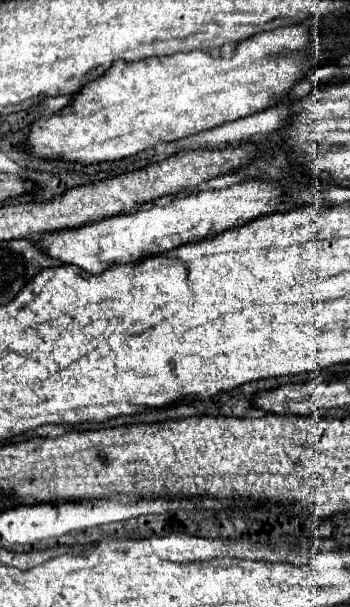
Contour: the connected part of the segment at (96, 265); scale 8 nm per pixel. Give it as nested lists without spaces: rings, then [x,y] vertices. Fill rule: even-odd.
[[[245,181],[225,189],[201,191],[197,195],[175,199],[165,207],[153,205],[151,209],[127,215],[115,215],[109,219],[99,219],[93,223],[85,223],[75,229],[63,229],[45,233],[37,239],[37,247],[43,249],[49,257],[65,263],[77,265],[87,273],[103,273],[113,265],[135,263],[143,257],[153,257],[167,253],[175,247],[197,243],[209,237],[223,233],[225,229],[241,227],[261,215],[267,215],[281,203],[281,185],[263,183],[263,181]]]

